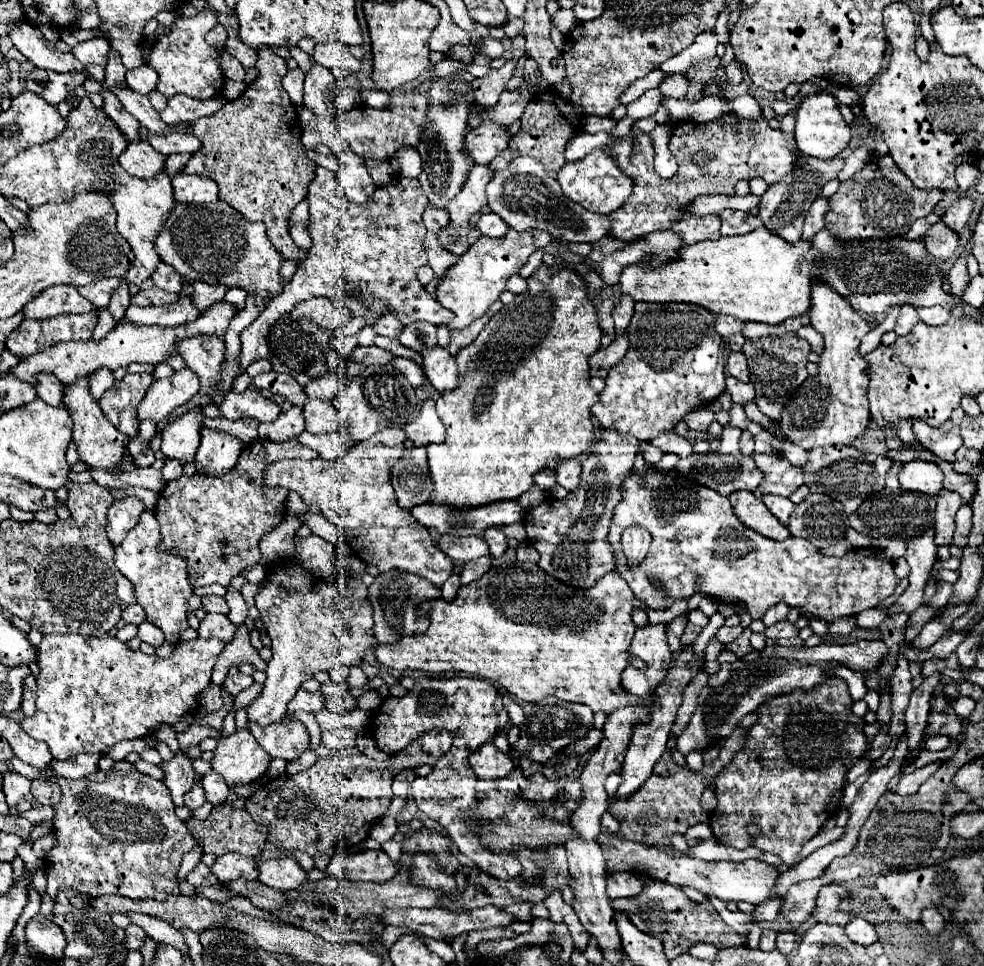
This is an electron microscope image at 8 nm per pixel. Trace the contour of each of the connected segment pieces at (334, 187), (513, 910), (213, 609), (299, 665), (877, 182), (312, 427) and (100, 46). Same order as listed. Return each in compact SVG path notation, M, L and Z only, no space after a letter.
M316 167L316 177L308 187L306 203L310 207L308 233L312 237L312 249L308 259L296 269L292 281L284 285L284 291L270 299L258 319L240 333L238 367L242 371L254 361L268 359L266 335L272 323L280 315L290 313L298 301L318 295L330 297L336 305L344 305L352 315L362 315L366 325L372 325L388 309L396 311L402 325L414 321L446 325L452 321L454 313L432 299L416 279L418 267L428 263L422 245L426 237L422 211L428 205L428 197L418 179L394 175L386 187L376 189L374 199L368 205L356 207L344 199L344 191L340 191L340 185L336 183L336 173Z
M514 903L510 907L502 907L506 913L514 915L520 921L530 921L532 919L532 903Z
M204 595L202 597L202 605L208 613L222 613L222 615L228 615L230 607L228 603L224 601L224 597L216 597L216 595Z
M294 535L294 545L296 553L278 565L270 567L266 573L262 587L256 595L256 607L260 611L260 621L266 627L270 639L272 639L272 659L268 661L266 667L266 683L258 699L248 707L248 717L250 721L258 721L260 725L276 723L284 717L288 701L294 697L294 693L300 689L300 685L310 679L318 671L330 671L334 665L360 665L364 661L366 651L372 651L376 647L376 637L374 637L374 621L372 621L372 603L368 599L368 587L362 581L362 573L366 573L366 565L358 559L352 557L348 561L348 567L340 571L336 567L336 551L334 545L324 541L318 535L308 535L308 537L298 537Z
M878 155L872 157L864 169L840 183L838 191L828 199L830 209L824 223L838 243L900 237L908 233L916 219L932 213L940 199L942 193L936 189L924 191L914 187L890 155Z
M308 399L304 405L304 419L306 431L310 433L330 433L346 429L346 423L340 423L334 405L324 399Z
M94 37L88 39L72 49L74 57L82 61L82 65L108 65L108 53L110 53L110 43L104 37Z

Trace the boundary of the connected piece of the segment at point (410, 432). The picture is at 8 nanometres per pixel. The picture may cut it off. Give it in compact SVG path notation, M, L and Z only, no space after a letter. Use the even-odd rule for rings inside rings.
M426 399L422 403L418 419L404 425L404 431L406 431L406 437L416 447L424 447L428 443L442 443L444 441L444 425L438 419L435 402L432 399Z

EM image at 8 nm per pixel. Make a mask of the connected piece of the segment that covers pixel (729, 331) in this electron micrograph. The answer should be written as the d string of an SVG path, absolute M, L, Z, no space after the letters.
M718 317L716 319L716 331L722 337L730 337L734 333L740 333L742 329L744 329L744 323L738 319L732 319L732 317Z

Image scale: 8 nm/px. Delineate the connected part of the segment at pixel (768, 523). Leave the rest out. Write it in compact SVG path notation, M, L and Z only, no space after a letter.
M734 491L728 499L734 507L734 513L738 519L742 519L742 523L746 523L746 527L774 541L784 541L790 537L788 525L780 523L752 491Z

